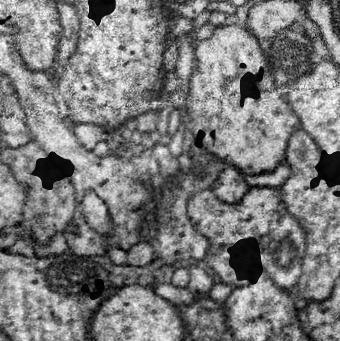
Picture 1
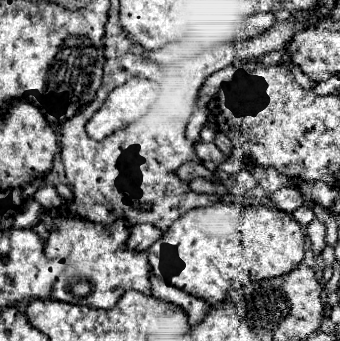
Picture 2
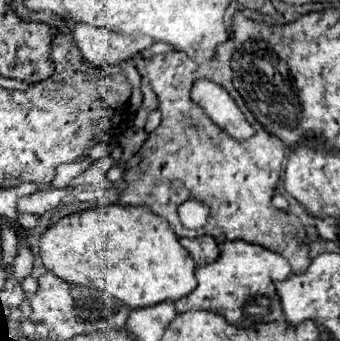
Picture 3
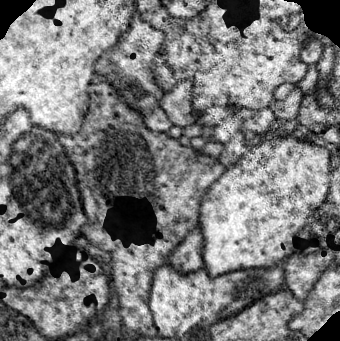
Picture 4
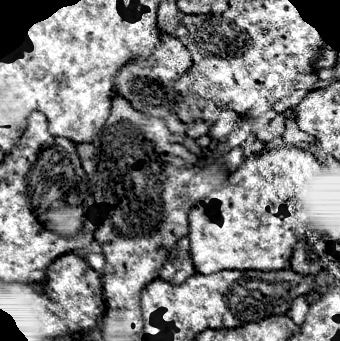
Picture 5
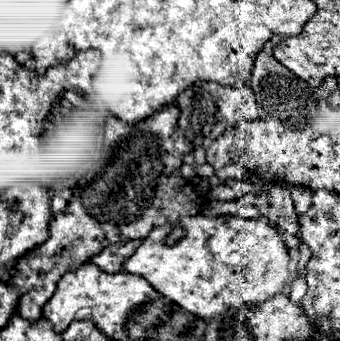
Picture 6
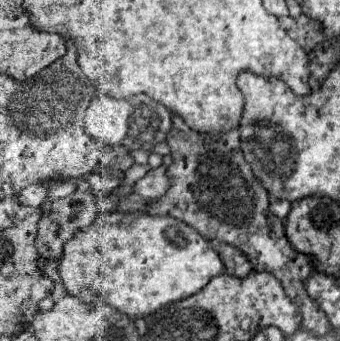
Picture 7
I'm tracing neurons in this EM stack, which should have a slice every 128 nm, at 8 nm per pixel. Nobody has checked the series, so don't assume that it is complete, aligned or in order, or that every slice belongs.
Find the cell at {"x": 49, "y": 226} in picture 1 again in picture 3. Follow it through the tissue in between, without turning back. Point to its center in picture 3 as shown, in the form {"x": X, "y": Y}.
{"x": 159, "y": 48}

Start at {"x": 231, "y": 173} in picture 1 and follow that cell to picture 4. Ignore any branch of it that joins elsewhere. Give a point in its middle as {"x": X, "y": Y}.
{"x": 187, "y": 257}

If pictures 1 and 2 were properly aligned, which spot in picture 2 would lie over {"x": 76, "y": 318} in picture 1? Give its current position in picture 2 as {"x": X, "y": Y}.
{"x": 32, "y": 63}

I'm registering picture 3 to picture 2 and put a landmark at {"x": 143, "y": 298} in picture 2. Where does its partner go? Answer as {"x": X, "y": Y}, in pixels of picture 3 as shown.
{"x": 194, "y": 307}

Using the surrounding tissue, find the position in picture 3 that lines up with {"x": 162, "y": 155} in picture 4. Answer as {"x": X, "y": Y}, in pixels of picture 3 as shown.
{"x": 165, "y": 145}

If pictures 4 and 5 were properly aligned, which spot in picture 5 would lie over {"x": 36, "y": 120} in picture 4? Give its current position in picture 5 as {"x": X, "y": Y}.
{"x": 48, "y": 116}

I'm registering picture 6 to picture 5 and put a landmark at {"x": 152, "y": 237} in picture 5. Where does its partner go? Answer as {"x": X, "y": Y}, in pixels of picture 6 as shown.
{"x": 117, "y": 218}

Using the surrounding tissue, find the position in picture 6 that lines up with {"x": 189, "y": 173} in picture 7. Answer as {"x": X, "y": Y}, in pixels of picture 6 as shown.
{"x": 154, "y": 182}

